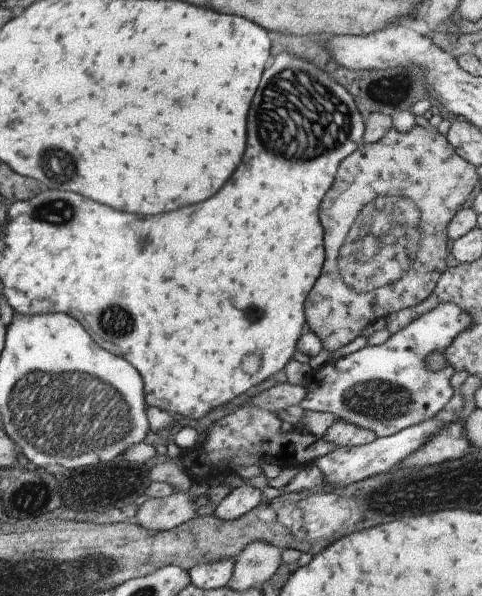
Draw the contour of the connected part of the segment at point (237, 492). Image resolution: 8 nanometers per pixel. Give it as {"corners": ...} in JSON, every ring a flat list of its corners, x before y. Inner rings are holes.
{"corners":[[244,485,231,490,217,505,212,515,223,521,233,521,258,506,260,502,264,502,270,495,267,489,260,490,250,485]]}

